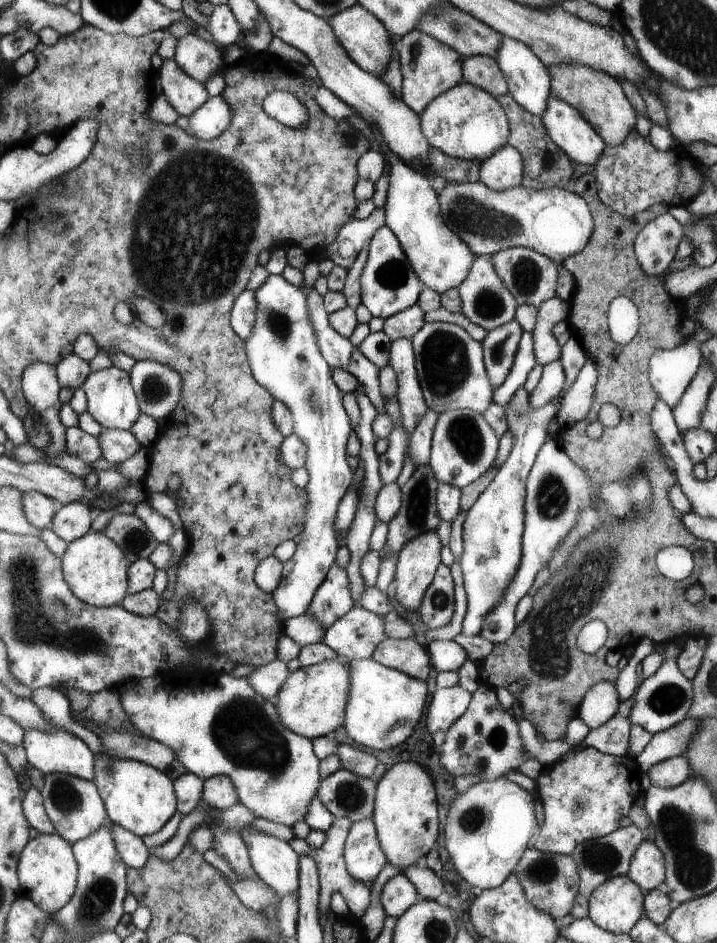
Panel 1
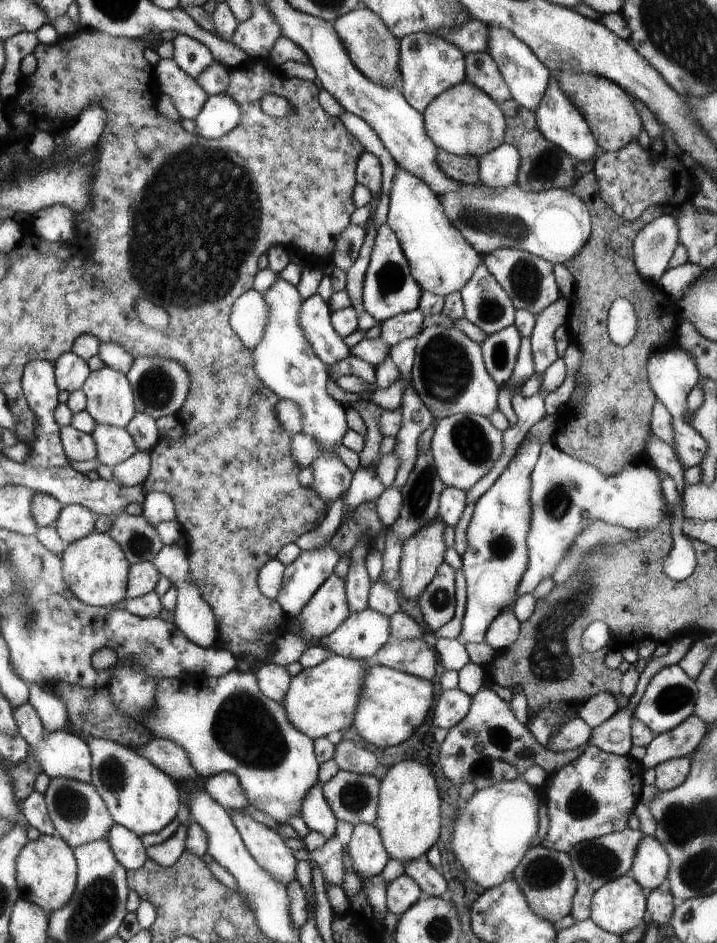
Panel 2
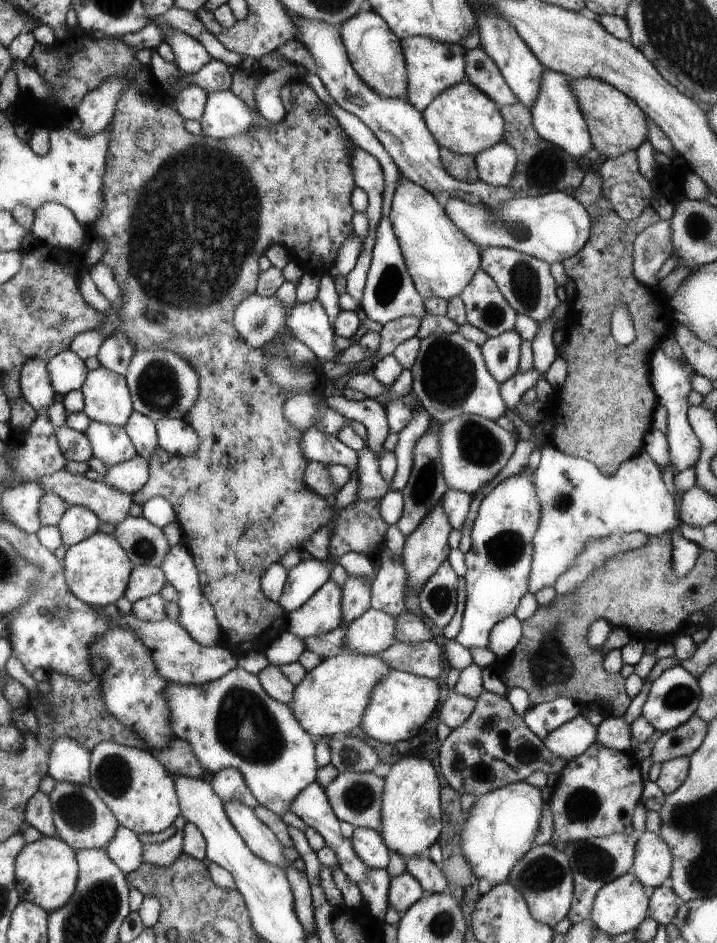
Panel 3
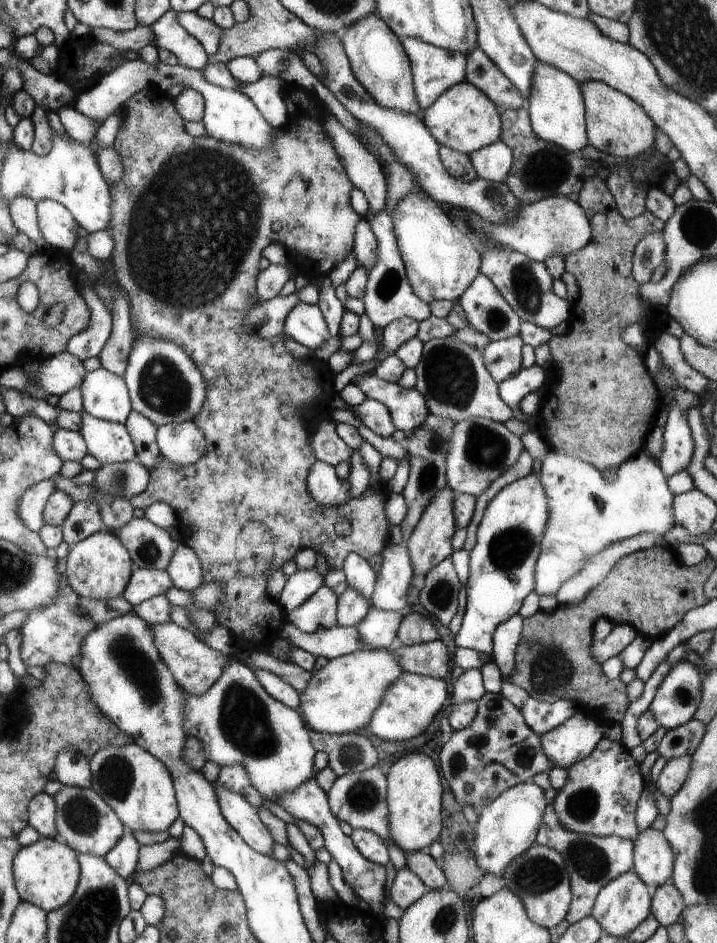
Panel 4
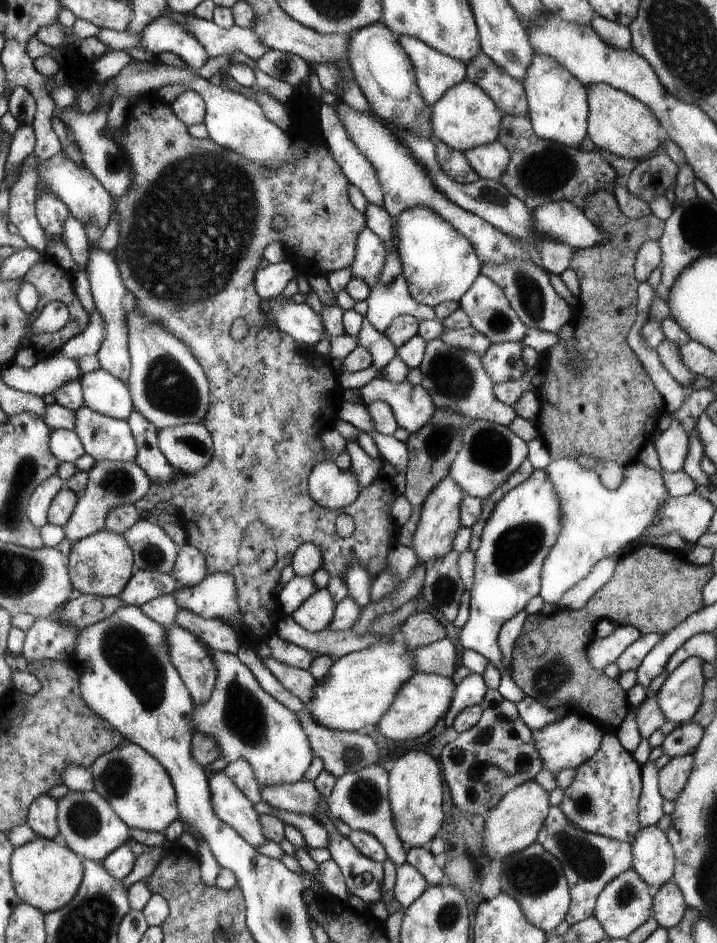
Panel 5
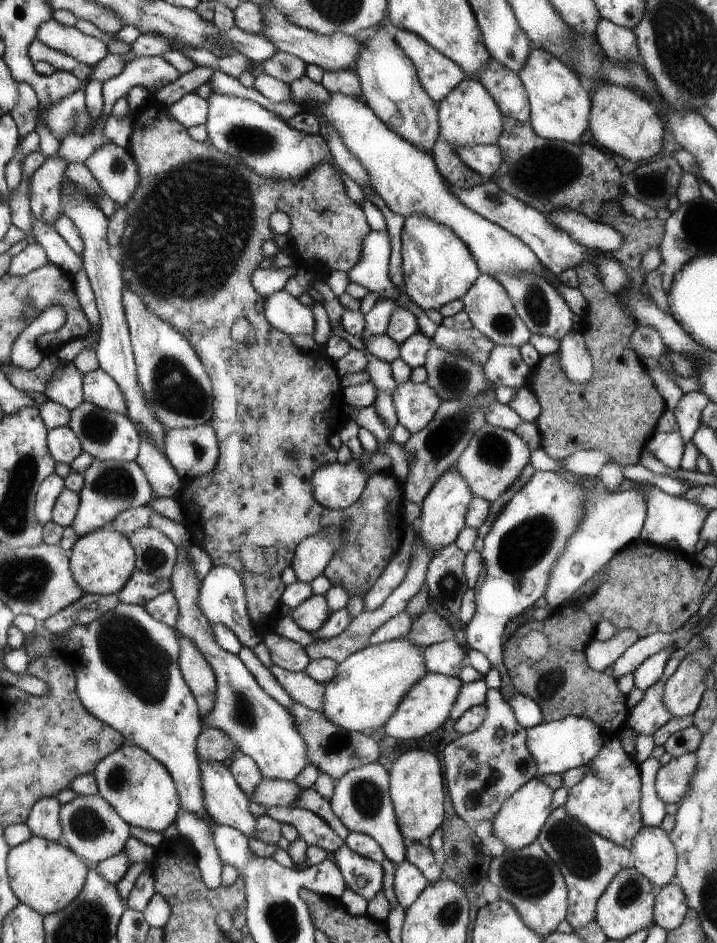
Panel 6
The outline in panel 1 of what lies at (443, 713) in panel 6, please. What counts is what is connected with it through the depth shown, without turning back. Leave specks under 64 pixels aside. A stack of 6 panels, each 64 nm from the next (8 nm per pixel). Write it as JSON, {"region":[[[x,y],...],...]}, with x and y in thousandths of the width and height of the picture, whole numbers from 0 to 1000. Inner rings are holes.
{"region":[[[490,700],[487,704],[487,744],[481,751],[481,776],[498,789],[506,789],[517,795],[534,795],[559,789],[568,785],[582,768],[587,766],[587,757],[593,751],[596,734],[593,725],[582,719],[570,719],[565,713],[545,710],[523,700]]]}

